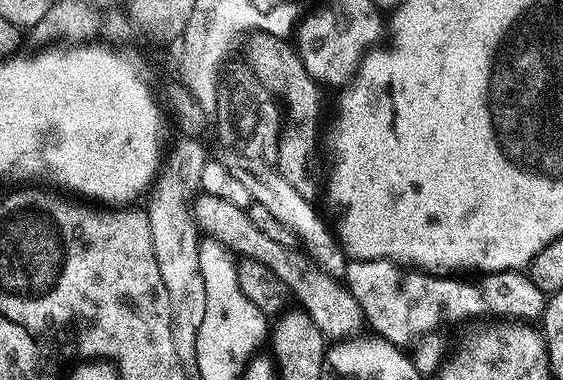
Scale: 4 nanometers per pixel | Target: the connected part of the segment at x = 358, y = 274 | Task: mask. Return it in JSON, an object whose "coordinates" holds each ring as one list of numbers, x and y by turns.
{"coordinates":[[369,258,367,260,356,260,351,259,346,262,345,270,345,284,347,289,357,299,359,306,363,311,363,315,368,326,371,325,376,329,374,331,380,338,384,341,393,345,398,345,400,347,411,347,421,340,425,335,434,333,436,331,442,330,444,327,442,325,455,325,458,321,471,321,474,317,503,317,499,319,510,319,515,323,531,323,531,321,536,317,536,319,542,318,544,306,545,306,545,294,534,285,530,279,530,276,523,271,508,271,505,273,483,273,479,275,476,281,459,281,458,276,455,275,436,275,434,273,425,273,421,269,414,267,408,267,406,265,400,265,397,261,382,261,381,259]]}

